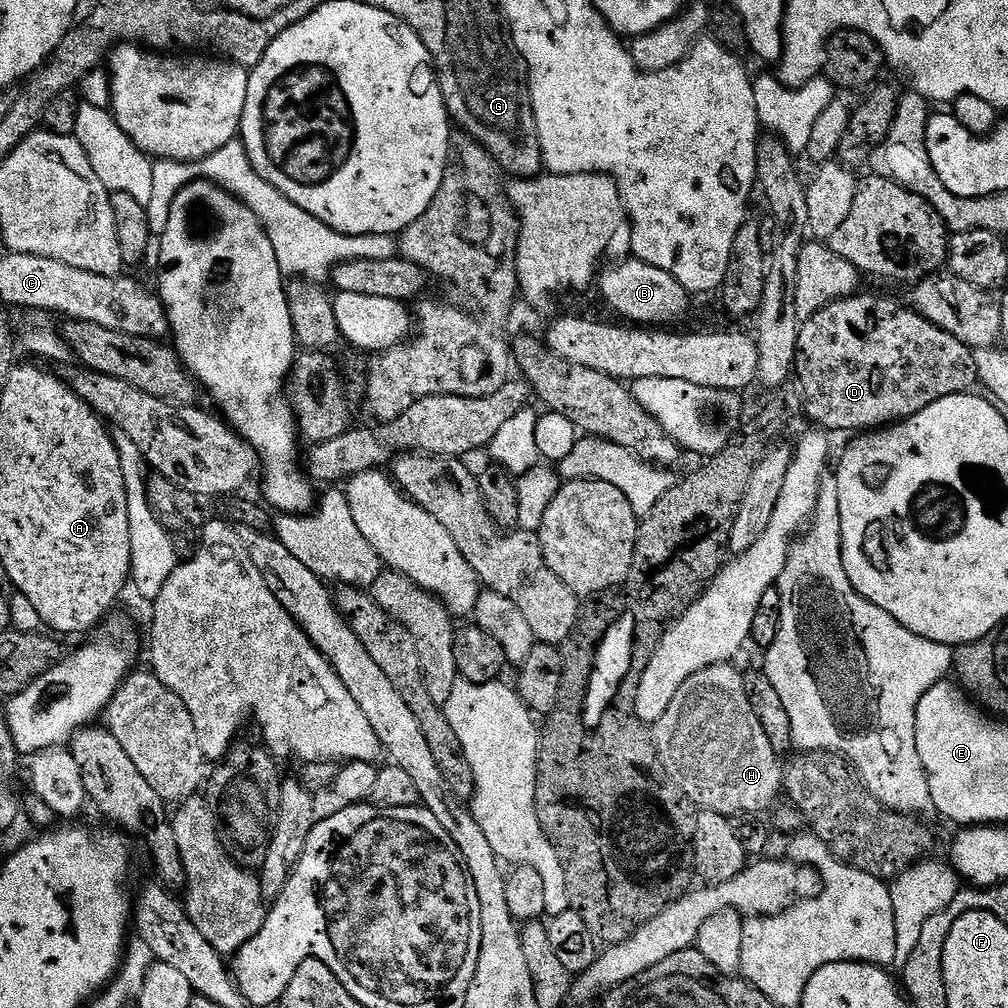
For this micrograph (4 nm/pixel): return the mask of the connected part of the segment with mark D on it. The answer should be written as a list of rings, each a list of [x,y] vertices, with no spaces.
[[[857,294],[855,296],[847,296],[844,300],[835,300],[830,306],[818,310],[818,314],[814,314],[809,320],[801,323],[800,333],[798,334],[798,346],[796,347],[794,376],[797,381],[800,379],[798,384],[805,398],[802,409],[803,415],[808,415],[816,423],[813,425],[817,429],[827,430],[829,433],[852,432],[848,434],[860,434],[865,430],[883,428],[902,420],[909,420],[914,414],[926,410],[926,406],[930,406],[942,398],[963,395],[971,389],[969,387],[972,383],[975,385],[979,381],[975,351],[959,342],[958,338],[954,338],[954,334],[946,334],[946,330],[934,326],[929,320],[913,312],[911,307],[904,305],[903,308],[896,300],[883,300],[880,296],[864,295]]]

